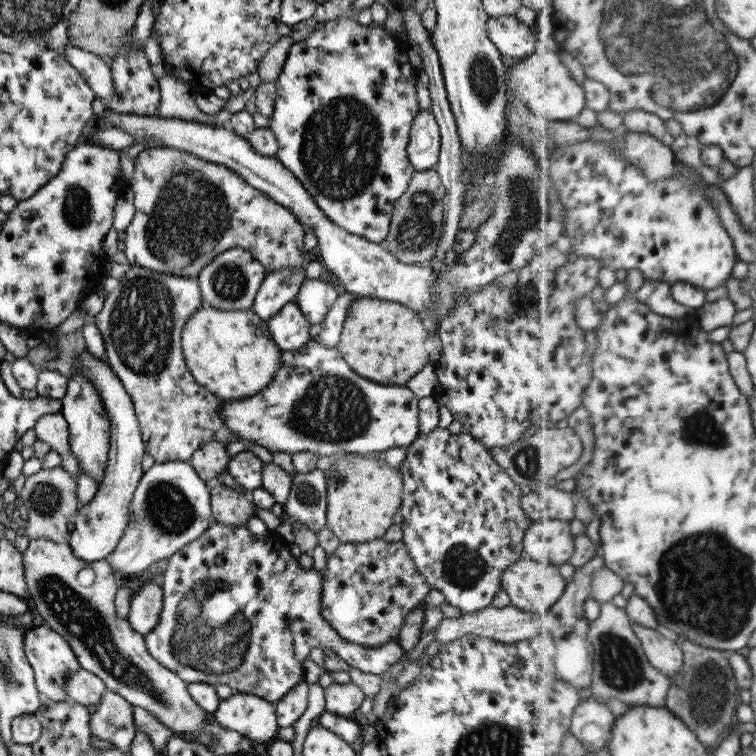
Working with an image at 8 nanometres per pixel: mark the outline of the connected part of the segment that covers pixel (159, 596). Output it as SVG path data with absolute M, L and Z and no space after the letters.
M159 578L136 585L130 601L127 622L144 637L156 627L163 610L163 591Z

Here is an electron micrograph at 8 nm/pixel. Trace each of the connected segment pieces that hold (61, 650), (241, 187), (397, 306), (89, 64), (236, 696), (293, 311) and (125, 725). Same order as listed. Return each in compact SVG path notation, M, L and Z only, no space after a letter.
M43 624L30 629L26 633L24 638L24 652L26 659L33 668L37 690L56 702L69 700L68 693L65 689L68 677L74 674L81 665L78 659L76 659L74 651L68 645L68 641L64 640L59 632Z
M146 146L134 159L133 179L132 183L128 185L128 188L132 189L134 193L134 206L136 207L135 215L128 225L128 228L126 228L126 239L124 240L124 244L127 248L124 248L123 252L125 252L130 265L138 265L149 268L151 271L168 273L172 276L196 277L202 268L212 262L215 256L232 248L249 250L253 254L253 257L264 265L267 274L284 267L294 267L295 269L306 268L308 263L318 260L316 250L312 250L309 253L304 250L305 229L292 212L284 208L281 204L278 204L275 200L272 200L268 194L260 192L257 188L250 186L244 181L244 178L228 169L228 167L200 159L191 152L180 149L176 150L175 148Z
M356 297L349 304L336 347L350 368L363 378L376 383L405 385L429 363L428 336L417 312L402 303Z
M67 44L64 58L83 76L90 85L95 98L106 101L114 95L114 83L109 62L98 54L86 52Z
M235 692L221 700L214 716L224 729L242 733L254 742L272 742L279 730L275 705L248 693Z
M296 301L285 304L267 323L272 340L283 351L295 351L310 341L311 324Z
M107 690L91 716L89 728L96 738L108 740L127 753L131 750L137 730L133 722L133 704Z

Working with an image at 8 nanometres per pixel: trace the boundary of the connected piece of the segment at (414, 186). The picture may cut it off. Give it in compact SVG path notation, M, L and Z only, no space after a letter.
M434 169L415 172L404 195L396 199L389 234L384 241L388 249L400 262L414 265L416 262L430 262L440 244L443 227L443 198L445 186Z

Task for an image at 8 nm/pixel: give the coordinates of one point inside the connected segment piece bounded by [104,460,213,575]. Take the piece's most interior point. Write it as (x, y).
(171, 506)

